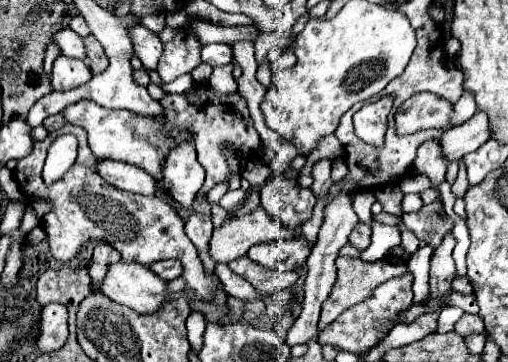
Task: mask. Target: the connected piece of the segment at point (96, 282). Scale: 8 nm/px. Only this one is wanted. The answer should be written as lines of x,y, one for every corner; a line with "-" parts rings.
97,244
95,254
91,258
91,268
89,268
89,276
91,276
91,292
97,292
97,286
101,286
101,278
105,278
105,270
109,270
107,266
111,266
113,262
119,262
121,254
111,248
109,244

